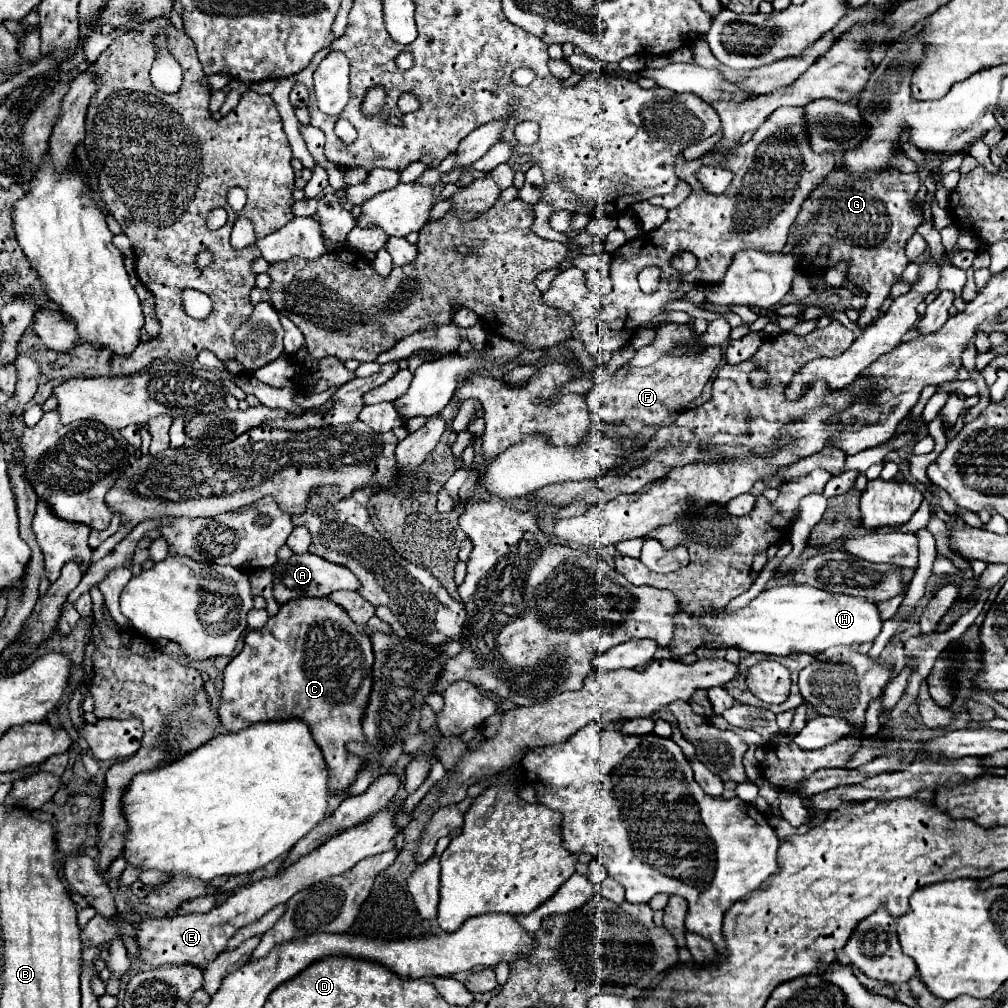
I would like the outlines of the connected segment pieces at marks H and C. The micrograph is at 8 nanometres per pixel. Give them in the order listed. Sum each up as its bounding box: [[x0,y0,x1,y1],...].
[[700,584,882,656],[218,598,372,794]]

